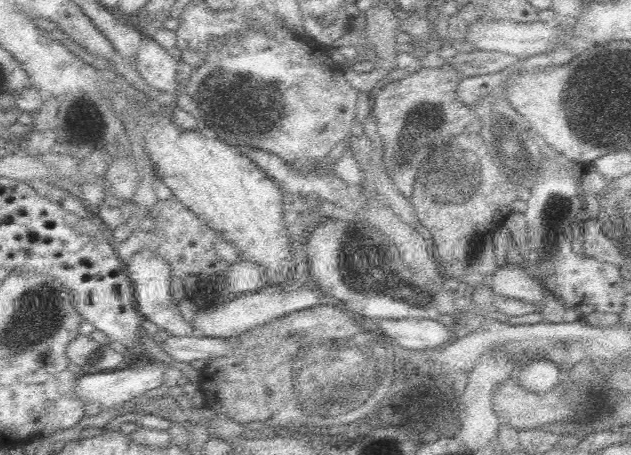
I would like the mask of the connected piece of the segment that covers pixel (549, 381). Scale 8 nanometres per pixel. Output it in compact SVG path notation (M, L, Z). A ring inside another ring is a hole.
M537 358L524 368L516 370L520 374L520 386L531 393L543 393L560 382L560 365L552 360Z

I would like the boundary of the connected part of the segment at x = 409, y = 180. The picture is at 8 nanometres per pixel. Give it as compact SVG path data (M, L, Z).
M447 62L442 68L421 67L417 72L408 73L404 79L391 76L380 85L371 98L369 110L377 122L378 134L384 143L384 162L390 177L400 193L410 198L416 174L425 158L430 154L432 145L442 144L458 133L478 133L481 129L482 121L472 111L472 108L462 103L456 95L458 83L462 76L458 70L454 69Z

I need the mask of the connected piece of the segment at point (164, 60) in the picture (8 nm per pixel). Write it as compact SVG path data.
M144 34L140 42L140 50L136 54L135 68L144 81L155 90L170 92L180 88L176 84L176 60L162 48L151 34Z

